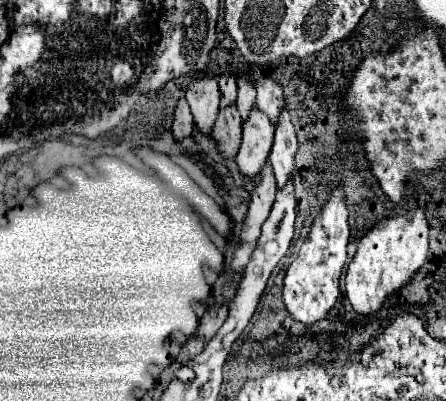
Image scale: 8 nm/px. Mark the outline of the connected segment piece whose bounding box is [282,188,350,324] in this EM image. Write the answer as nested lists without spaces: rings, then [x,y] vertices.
[[[334,188],[322,214],[314,220],[310,236],[308,240],[304,240],[298,258],[288,266],[288,272],[284,276],[282,300],[292,320],[302,324],[314,324],[324,320],[328,312],[334,308],[340,296],[340,276],[348,258],[346,246],[348,246],[350,230],[346,220],[348,220],[348,210],[344,204],[344,194],[340,188]]]

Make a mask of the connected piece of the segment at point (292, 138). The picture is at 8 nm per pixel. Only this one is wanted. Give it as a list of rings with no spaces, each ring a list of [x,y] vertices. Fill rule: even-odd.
[[[284,108],[282,116],[278,120],[278,126],[276,126],[274,146],[272,146],[270,160],[268,160],[274,170],[278,188],[284,188],[284,182],[288,182],[292,178],[294,156],[296,156],[296,134],[294,134],[294,126],[290,122],[290,114]]]

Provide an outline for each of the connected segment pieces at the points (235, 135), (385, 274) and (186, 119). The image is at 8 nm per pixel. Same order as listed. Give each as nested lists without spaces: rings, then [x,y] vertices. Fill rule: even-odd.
[[[236,106],[222,108],[218,112],[218,120],[216,120],[212,138],[218,144],[218,152],[224,158],[234,158],[238,154],[238,148],[242,142],[242,120],[240,120]]]
[[[422,210],[410,216],[396,216],[380,220],[368,234],[360,240],[358,252],[348,266],[346,274],[346,296],[354,308],[364,318],[374,318],[384,302],[400,292],[414,274],[428,260],[428,222]]]
[[[180,100],[178,106],[176,106],[176,112],[174,112],[172,134],[174,134],[176,142],[180,142],[182,138],[190,136],[192,130],[194,130],[194,120],[192,120],[192,114],[190,114],[190,108],[188,108],[188,102],[186,102],[186,100]]]

